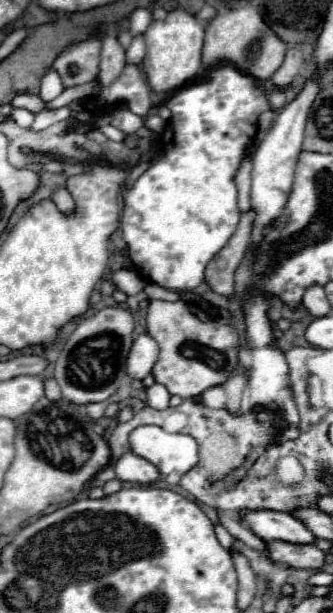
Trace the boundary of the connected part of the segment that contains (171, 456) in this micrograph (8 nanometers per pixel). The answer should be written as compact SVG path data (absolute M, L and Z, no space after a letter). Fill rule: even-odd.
M154 424L132 430L130 450L154 464L162 476L172 472L184 476L198 464L198 450L192 436L170 434Z

